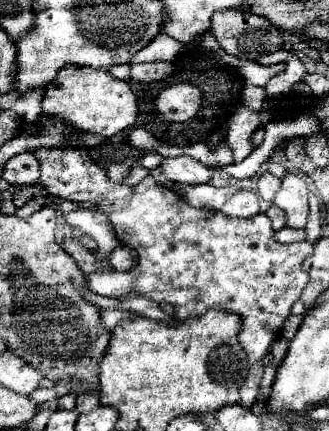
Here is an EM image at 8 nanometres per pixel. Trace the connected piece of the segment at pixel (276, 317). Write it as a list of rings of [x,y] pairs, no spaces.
[[[37,149],[35,155],[41,161],[41,177],[39,181],[47,185],[51,195],[63,197],[67,201],[75,201],[79,205],[99,205],[105,203],[103,209],[119,203],[119,223],[113,223],[113,229],[121,243],[133,247],[139,255],[137,265],[127,271],[125,275],[87,275],[89,289],[99,295],[125,295],[133,289],[143,293],[145,297],[153,299],[155,303],[171,303],[175,307],[175,317],[179,321],[187,317],[197,317],[205,313],[209,307],[221,307],[225,311],[233,311],[241,317],[238,341],[247,353],[249,359],[249,373],[239,387],[241,401],[239,405],[249,409],[255,403],[259,381],[263,377],[263,363],[261,359],[269,353],[273,341],[281,337],[281,327],[291,313],[291,305],[299,299],[303,285],[307,283],[307,273],[303,271],[303,261],[311,255],[313,243],[299,241],[299,243],[279,243],[273,237],[271,223],[263,213],[257,213],[249,219],[233,219],[219,211],[195,209],[187,201],[183,201],[177,193],[165,189],[163,185],[155,183],[153,177],[145,177],[139,185],[127,187],[111,183],[105,169],[91,161],[89,153],[83,149]]]

